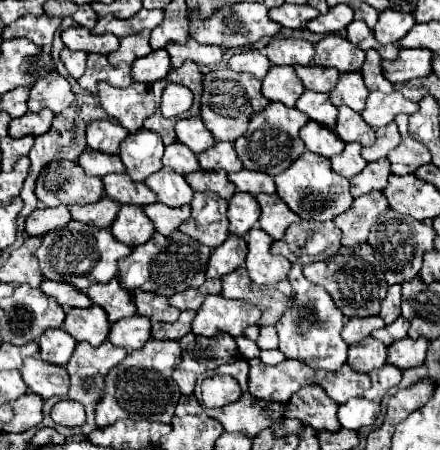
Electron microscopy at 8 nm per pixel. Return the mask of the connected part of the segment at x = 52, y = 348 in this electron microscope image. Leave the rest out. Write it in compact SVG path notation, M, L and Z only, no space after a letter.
M48 329L40 337L40 357L54 365L66 365L76 347L76 339L64 329Z

